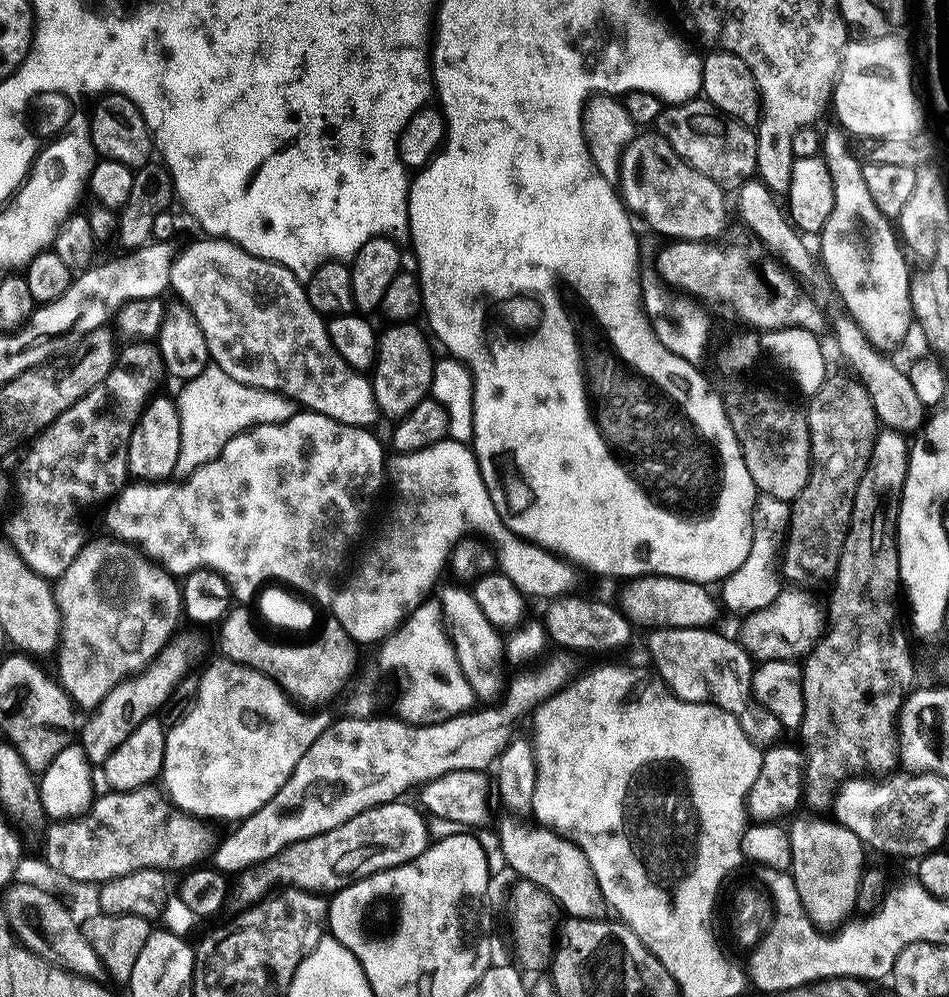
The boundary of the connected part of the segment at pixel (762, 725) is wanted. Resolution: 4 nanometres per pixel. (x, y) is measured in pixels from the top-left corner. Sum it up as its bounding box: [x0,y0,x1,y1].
[647,628,782,746]

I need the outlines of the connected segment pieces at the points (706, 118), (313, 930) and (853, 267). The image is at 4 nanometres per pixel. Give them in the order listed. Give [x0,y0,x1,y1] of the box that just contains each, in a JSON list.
[[655,98,757,190],[218,886,329,980],[818,131,914,354]]

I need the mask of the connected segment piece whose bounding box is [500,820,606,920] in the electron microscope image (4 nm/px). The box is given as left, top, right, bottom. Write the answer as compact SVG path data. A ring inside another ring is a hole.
M512 820L501 822L500 852L504 855L505 862L517 872L515 875L519 879L534 882L534 886L546 890L546 894L550 894L563 911L564 908L568 911L567 915L569 917L578 920L595 920L603 917L606 912L604 895L598 886L598 878L594 878L594 870L590 866L586 854L582 854L582 850L578 845L567 840L564 836L559 836L551 828L535 827L531 828L528 824L515 824Z

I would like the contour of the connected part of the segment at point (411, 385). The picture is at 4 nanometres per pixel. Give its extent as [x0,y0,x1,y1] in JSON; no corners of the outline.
[370,322,434,418]

